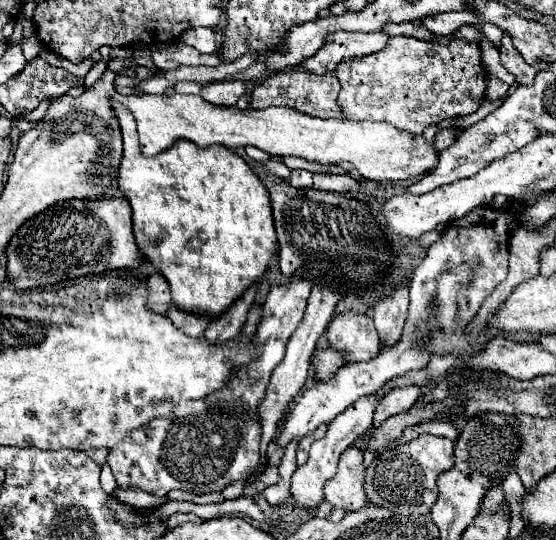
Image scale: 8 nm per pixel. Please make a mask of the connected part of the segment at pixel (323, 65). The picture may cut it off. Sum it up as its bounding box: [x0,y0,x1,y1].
[297,32,389,72]

